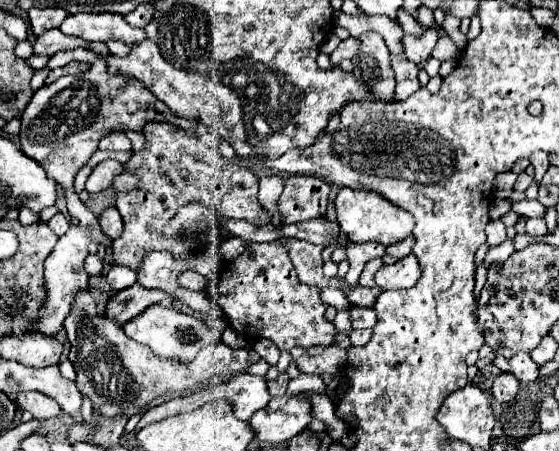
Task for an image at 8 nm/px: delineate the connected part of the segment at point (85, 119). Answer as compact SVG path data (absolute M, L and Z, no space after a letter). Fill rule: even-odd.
M101 59L95 61L87 73L79 73L77 77L59 77L55 83L37 89L21 115L21 151L43 165L47 177L65 189L69 215L77 217L81 225L91 227L89 237L93 237L93 243L105 245L107 249L113 245L113 239L101 231L95 215L83 205L77 191L73 189L73 181L77 171L97 151L99 137L113 131L143 131L143 125L149 121L173 123L181 129L197 127L195 119L179 119L169 113L167 105L163 105L163 101L159 101L151 91L143 89L139 81L111 77Z

